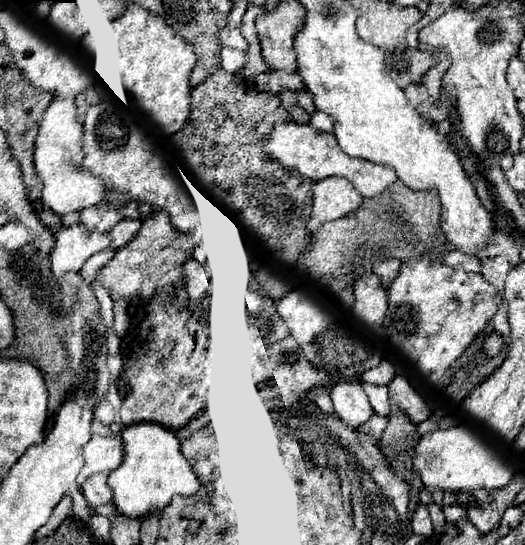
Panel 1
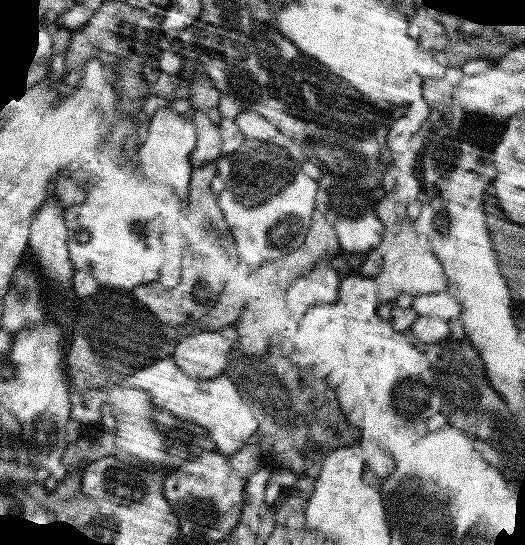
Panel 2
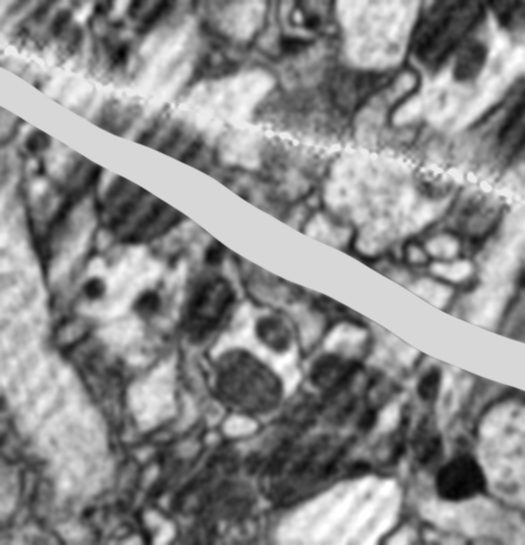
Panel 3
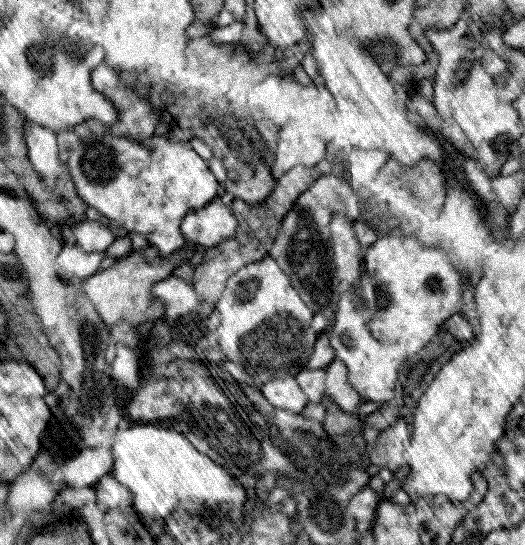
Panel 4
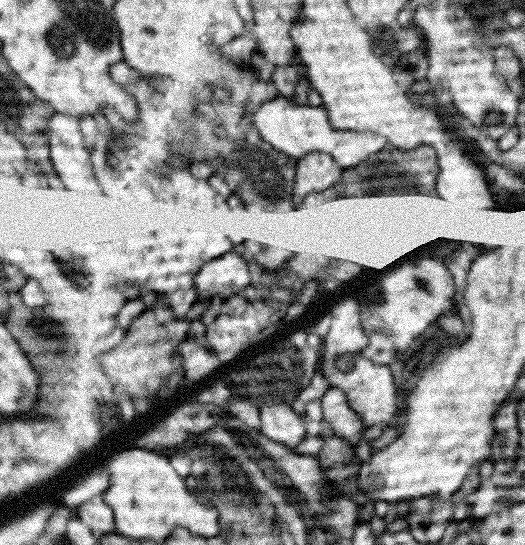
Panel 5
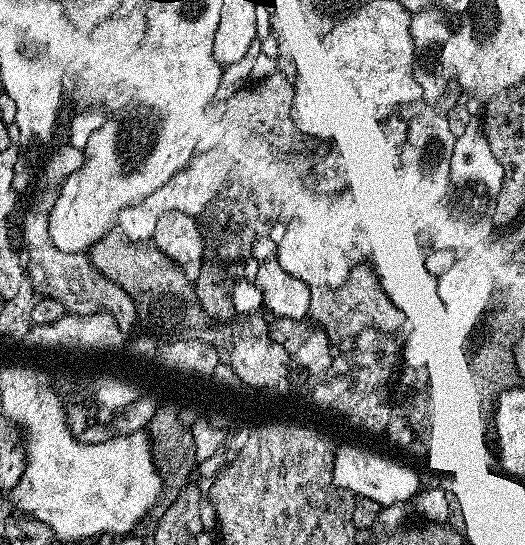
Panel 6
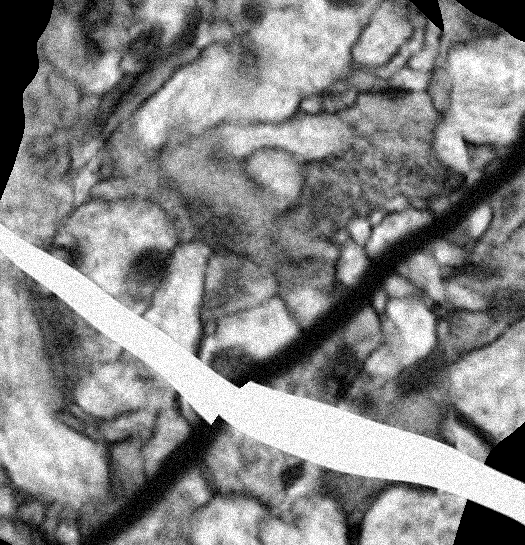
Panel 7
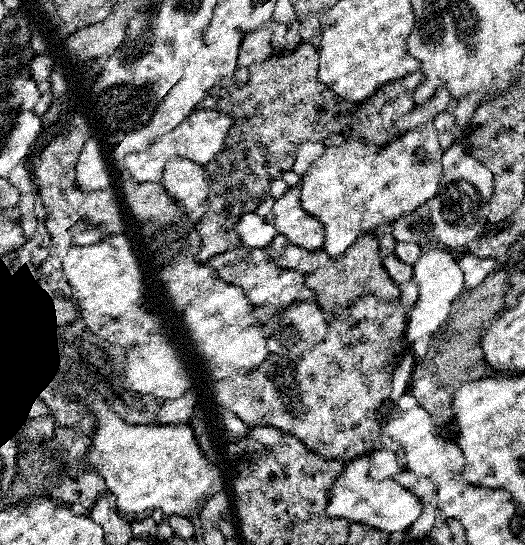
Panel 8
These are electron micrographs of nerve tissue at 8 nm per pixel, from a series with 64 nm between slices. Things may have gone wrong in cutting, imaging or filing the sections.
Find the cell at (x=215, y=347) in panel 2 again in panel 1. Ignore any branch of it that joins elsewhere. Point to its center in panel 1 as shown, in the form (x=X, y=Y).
(x=334, y=197)

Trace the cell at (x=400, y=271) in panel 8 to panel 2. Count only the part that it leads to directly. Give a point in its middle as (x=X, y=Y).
(x=403, y=318)

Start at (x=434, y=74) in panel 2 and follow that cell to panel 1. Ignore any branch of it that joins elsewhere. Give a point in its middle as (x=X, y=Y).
(x=94, y=489)

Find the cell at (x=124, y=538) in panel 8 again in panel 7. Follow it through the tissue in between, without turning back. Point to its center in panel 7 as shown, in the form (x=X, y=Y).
(x=0, y=498)

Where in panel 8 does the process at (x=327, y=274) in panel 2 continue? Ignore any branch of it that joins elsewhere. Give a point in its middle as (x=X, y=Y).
(x=304, y=231)

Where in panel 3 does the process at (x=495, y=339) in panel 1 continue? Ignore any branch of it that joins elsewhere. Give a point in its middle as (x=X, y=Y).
(x=70, y=331)

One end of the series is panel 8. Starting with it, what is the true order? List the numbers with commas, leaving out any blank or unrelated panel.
8, 6, 7, 1, 5, 4, 3, 2

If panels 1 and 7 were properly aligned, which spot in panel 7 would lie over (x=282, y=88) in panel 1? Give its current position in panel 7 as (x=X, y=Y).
(x=358, y=85)

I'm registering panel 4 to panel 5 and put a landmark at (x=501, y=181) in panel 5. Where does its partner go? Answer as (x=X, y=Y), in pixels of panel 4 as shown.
(x=501, y=209)

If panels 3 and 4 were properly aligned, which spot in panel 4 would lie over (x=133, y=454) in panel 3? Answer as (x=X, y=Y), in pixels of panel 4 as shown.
(x=388, y=419)

